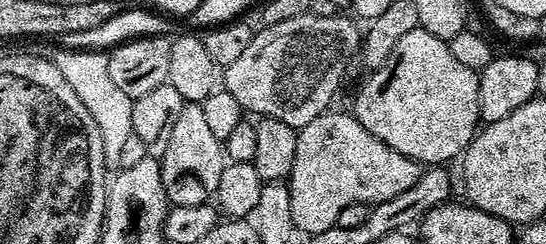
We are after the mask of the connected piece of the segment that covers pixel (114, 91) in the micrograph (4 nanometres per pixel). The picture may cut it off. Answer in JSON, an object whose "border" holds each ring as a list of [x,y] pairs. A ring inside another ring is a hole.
{"border":[[[61,50],[53,53],[55,66],[64,74],[68,86],[76,90],[76,98],[88,106],[88,114],[96,118],[96,126],[100,130],[100,138],[104,142],[104,162],[107,169],[114,170],[119,167],[120,153],[128,135],[134,134],[132,130],[132,106],[134,97],[124,94],[120,86],[108,74],[108,55],[102,50]]]}

